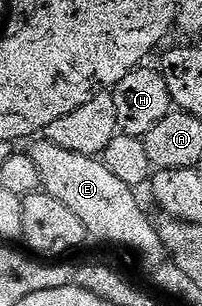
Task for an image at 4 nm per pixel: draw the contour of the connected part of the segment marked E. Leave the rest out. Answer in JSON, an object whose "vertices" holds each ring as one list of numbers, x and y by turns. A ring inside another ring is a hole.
{"vertices":[[45,139,36,140,35,143,35,146,30,146,29,152,33,163,37,163,37,171,41,171,43,176,43,189,53,199,69,207,69,211,77,215,92,238,95,236,97,240,108,241,111,245,124,245,140,253,151,267,164,262,165,250,156,222,147,218,146,211,135,198,136,190,132,186,121,183,121,179,117,179,117,175,113,175,113,171,109,171,99,157,77,155]]}

